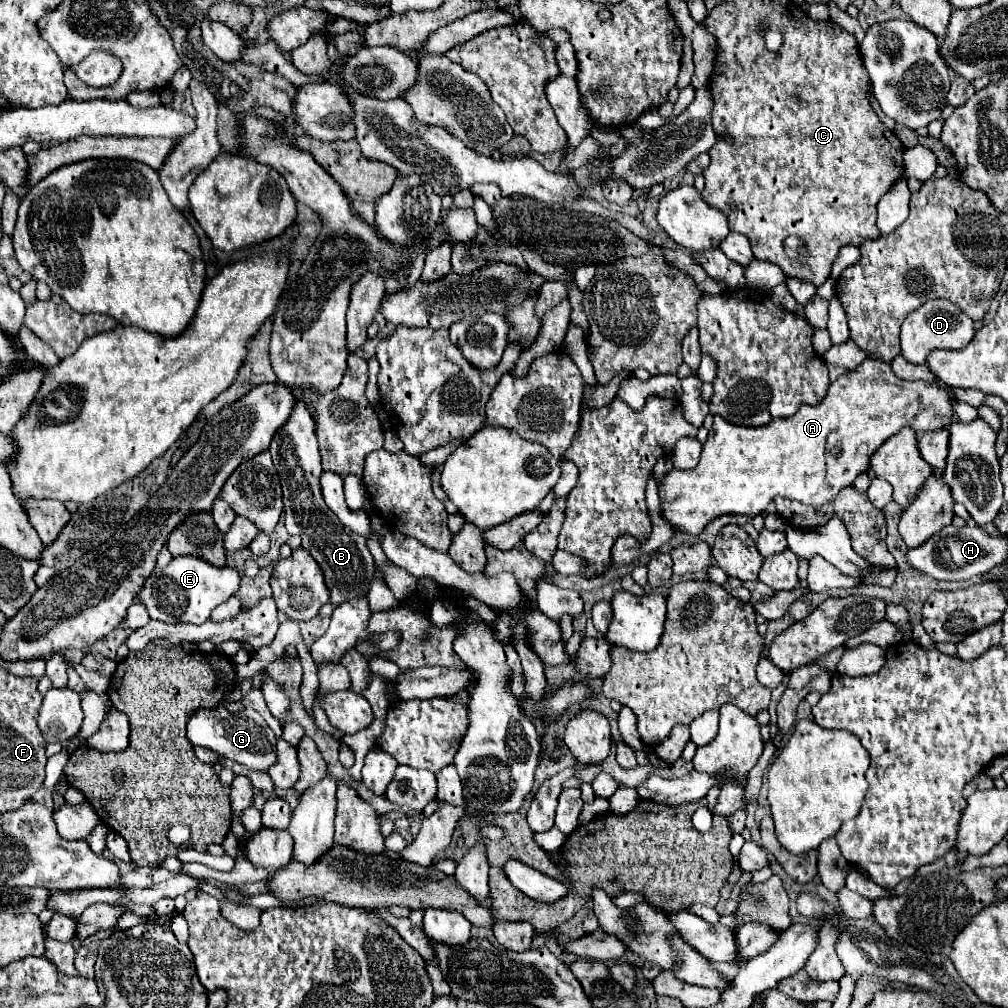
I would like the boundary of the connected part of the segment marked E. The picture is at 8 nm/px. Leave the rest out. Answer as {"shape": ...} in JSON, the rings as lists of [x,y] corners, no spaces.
{"shape":[[[177,556],[163,570],[159,570],[159,574],[155,568],[147,576],[143,588],[137,594],[137,600],[141,600],[147,606],[151,620],[159,620],[165,624],[179,624],[179,622],[203,624],[205,620],[209,620],[213,608],[229,600],[237,592],[237,588],[239,588],[237,570],[229,566],[223,568],[211,566],[195,556]]]}

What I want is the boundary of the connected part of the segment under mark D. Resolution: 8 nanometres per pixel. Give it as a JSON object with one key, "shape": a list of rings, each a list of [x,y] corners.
{"shape":[[[931,300],[905,318],[905,322],[901,326],[901,354],[909,362],[925,364],[927,354],[931,350],[963,348],[963,346],[967,346],[967,342],[971,342],[973,334],[975,334],[973,320],[963,310],[959,310],[955,304],[951,304],[947,300]]]}

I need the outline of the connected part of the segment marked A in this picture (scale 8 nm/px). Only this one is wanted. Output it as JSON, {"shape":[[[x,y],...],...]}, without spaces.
{"shape":[[[865,360],[857,370],[841,374],[827,392],[827,398],[819,406],[801,406],[797,414],[789,418],[777,418],[775,422],[759,428],[743,428],[729,424],[715,416],[713,430],[703,444],[701,460],[693,470],[673,468],[659,486],[659,496],[665,508],[665,520],[679,532],[697,536],[707,522],[723,514],[755,516],[761,514],[775,496],[799,500],[811,506],[823,506],[831,502],[843,488],[851,486],[855,478],[869,470],[869,458],[875,450],[903,426],[913,428],[917,434],[947,428],[953,422],[955,410],[951,402],[955,396],[937,384],[923,380],[909,382],[893,374],[891,366],[883,360]]]}

